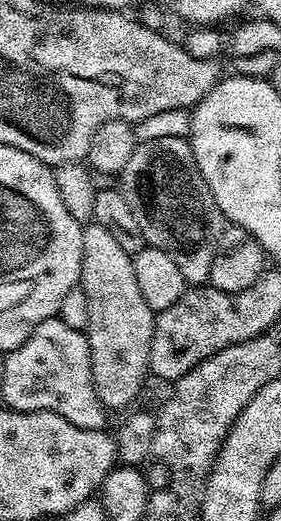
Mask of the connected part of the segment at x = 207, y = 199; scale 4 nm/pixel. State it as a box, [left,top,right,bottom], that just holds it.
[120,138,224,285]

